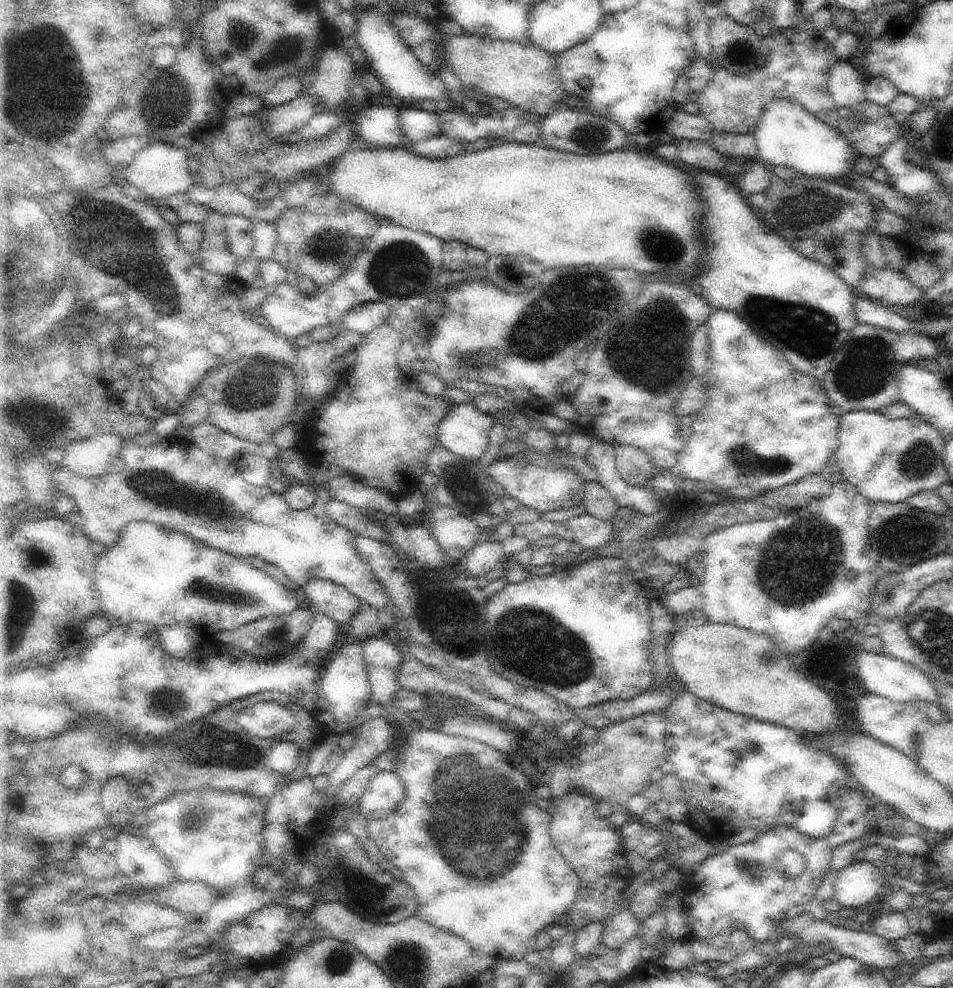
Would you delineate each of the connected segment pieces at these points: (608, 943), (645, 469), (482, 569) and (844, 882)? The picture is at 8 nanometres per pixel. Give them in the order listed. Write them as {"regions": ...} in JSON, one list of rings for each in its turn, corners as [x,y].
{"regions":[[[[618,910],[605,922],[601,943],[606,949],[618,951],[630,939],[641,933],[640,920],[634,916],[632,910]]],[[[628,444],[616,446],[615,462],[618,474],[632,486],[647,486],[648,481],[656,474],[648,454],[640,448]]],[[[480,541],[466,556],[464,566],[469,576],[483,582],[498,563],[500,564],[507,559],[503,543]]],[[[853,861],[838,874],[834,898],[841,908],[872,908],[883,887],[882,870],[876,864]]]]}

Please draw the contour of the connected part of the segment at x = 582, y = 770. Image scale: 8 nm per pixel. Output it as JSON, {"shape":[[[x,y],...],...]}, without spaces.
{"shape":[[[652,712],[602,728],[598,732],[599,742],[581,745],[575,761],[570,764],[556,762],[549,775],[554,801],[560,800],[568,791],[580,791],[598,801],[611,803],[614,812],[626,808],[630,798],[641,795],[653,783],[652,772],[668,761],[665,746],[667,722],[664,713]]]}

